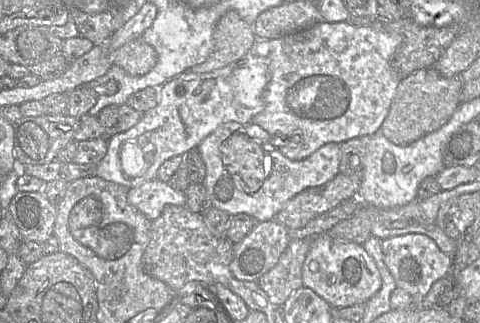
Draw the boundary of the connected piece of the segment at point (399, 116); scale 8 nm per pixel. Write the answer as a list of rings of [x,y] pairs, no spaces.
[[[434,67],[419,69],[409,74],[401,79],[379,133],[395,145],[410,145],[448,121],[461,103],[461,88],[459,76],[444,77]]]

